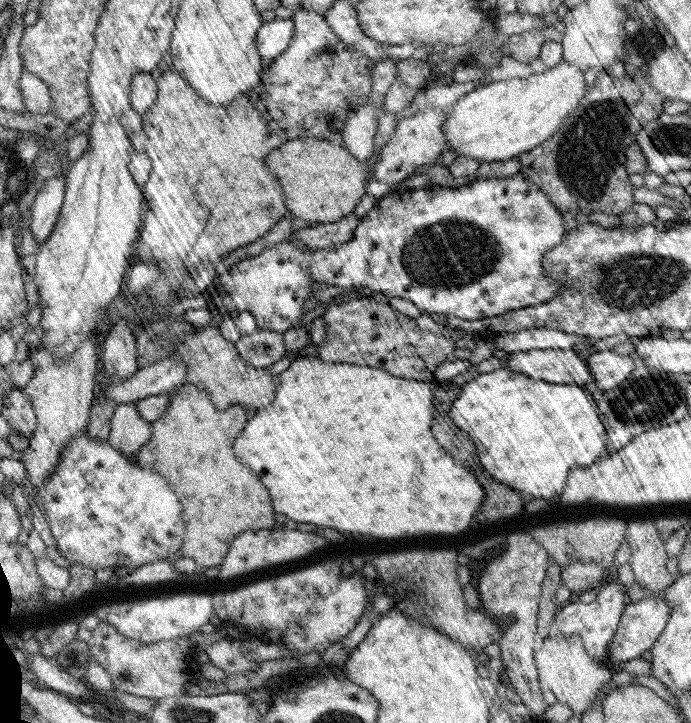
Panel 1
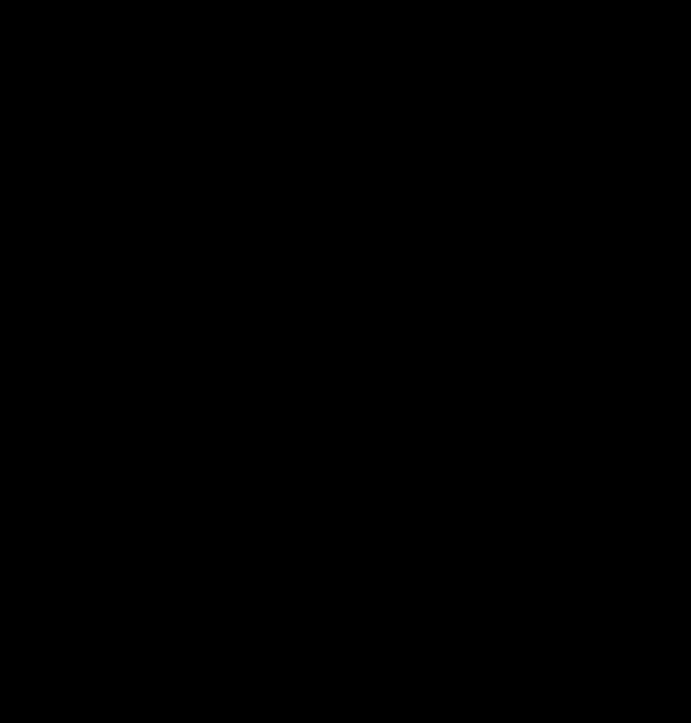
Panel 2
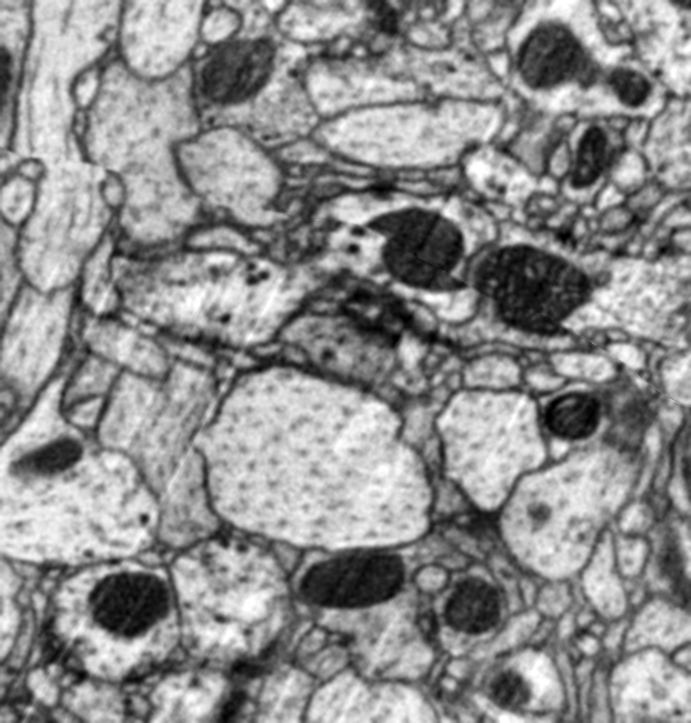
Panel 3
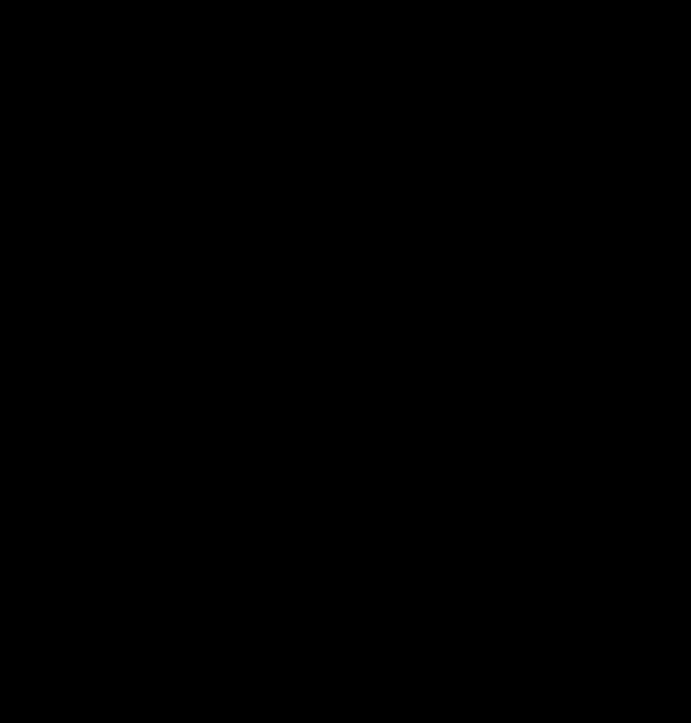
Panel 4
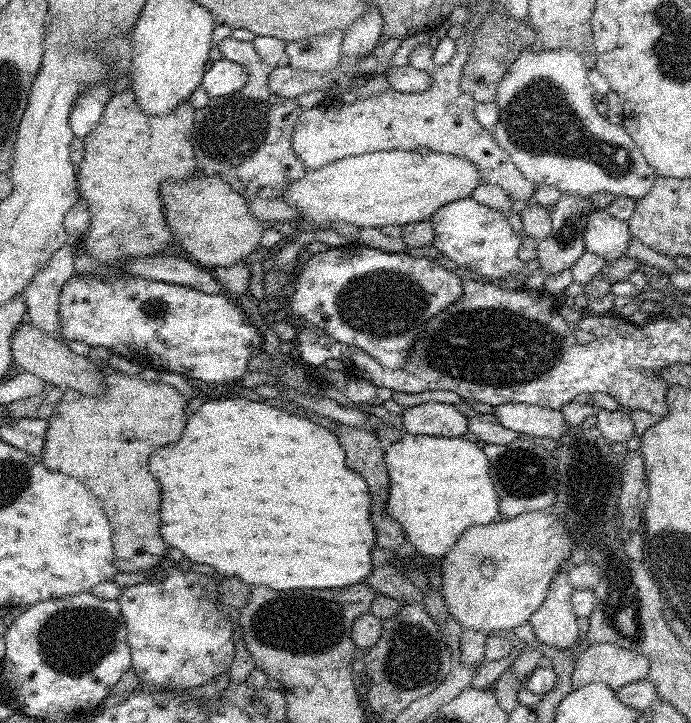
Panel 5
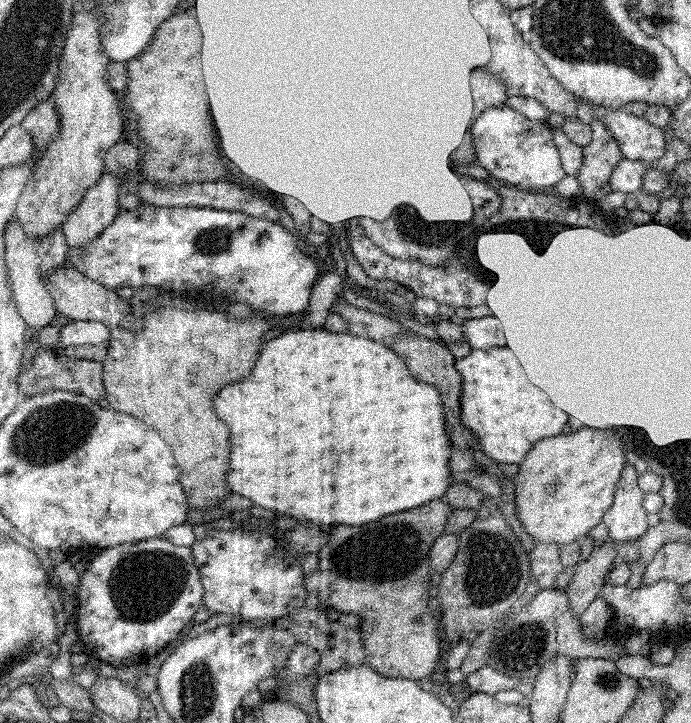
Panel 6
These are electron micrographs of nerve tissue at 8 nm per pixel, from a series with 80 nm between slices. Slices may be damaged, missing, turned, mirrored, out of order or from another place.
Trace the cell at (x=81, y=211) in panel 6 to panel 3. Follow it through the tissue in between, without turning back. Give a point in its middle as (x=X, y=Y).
(x=98, y=290)

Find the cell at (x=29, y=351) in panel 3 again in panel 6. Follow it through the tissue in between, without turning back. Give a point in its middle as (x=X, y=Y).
(x=29, y=260)

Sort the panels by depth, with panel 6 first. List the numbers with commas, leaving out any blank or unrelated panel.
6, 5, 3, 1

